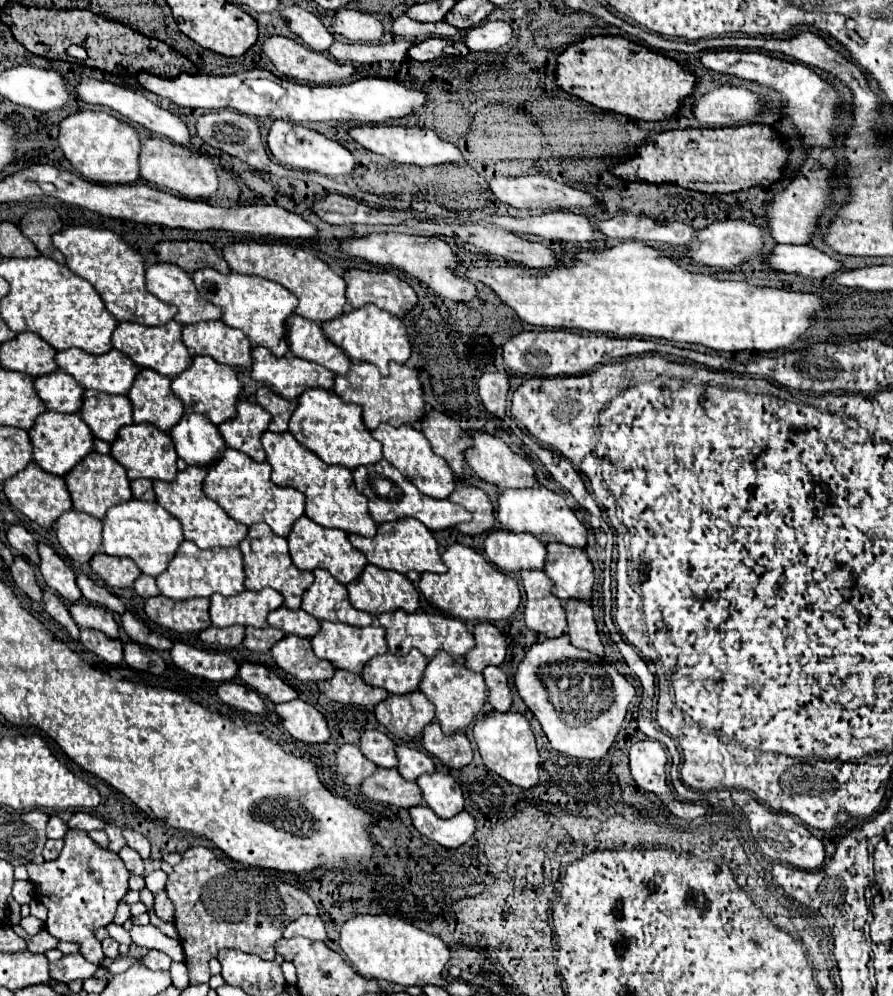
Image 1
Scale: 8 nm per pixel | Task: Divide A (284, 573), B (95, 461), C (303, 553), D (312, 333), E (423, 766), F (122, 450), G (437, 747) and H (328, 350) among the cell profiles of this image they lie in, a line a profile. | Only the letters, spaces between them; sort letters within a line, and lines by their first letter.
A
B
C
D H
E
F
G

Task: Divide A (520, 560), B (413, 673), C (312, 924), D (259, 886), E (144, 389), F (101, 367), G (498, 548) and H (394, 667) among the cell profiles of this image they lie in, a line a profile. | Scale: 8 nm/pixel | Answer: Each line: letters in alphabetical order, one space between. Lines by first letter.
A G
B H
C
D
E
F

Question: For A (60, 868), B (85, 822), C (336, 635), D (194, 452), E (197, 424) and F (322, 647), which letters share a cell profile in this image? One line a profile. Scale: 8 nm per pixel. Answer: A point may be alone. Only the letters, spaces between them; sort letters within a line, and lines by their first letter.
A
B
C F
D E

